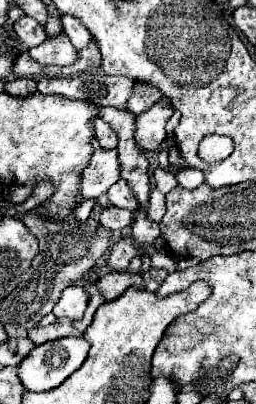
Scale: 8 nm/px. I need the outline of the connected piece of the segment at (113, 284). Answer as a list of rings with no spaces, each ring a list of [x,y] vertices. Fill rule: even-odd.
[[[110,272],[106,276],[102,276],[96,282],[100,294],[104,296],[104,300],[116,300],[118,296],[124,294],[126,288],[136,286],[136,288],[144,288],[144,280],[140,274],[130,274],[130,272]]]

